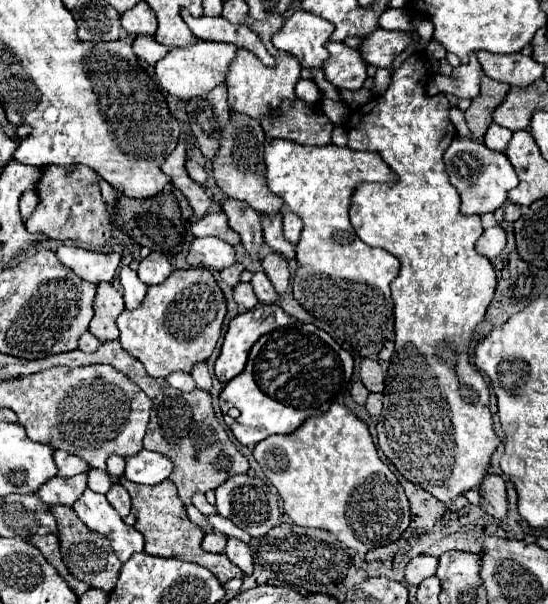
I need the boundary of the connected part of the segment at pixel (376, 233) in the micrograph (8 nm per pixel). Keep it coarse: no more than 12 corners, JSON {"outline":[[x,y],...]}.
{"outline":[[417,54],[351,150],[357,236],[401,262],[377,440],[449,504],[501,444],[469,342],[495,294]]}

